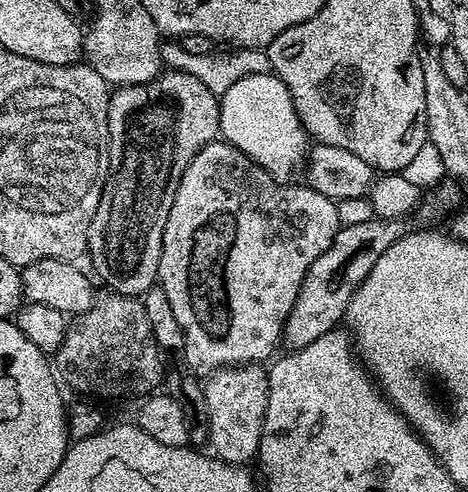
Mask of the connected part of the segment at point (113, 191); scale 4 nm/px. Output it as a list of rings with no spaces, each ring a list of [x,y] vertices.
[[[165,69],[154,80],[134,84],[133,86],[122,86],[111,91],[108,99],[108,160],[106,173],[104,174],[104,191],[98,200],[98,212],[94,212],[94,220],[88,229],[87,257],[92,257],[92,266],[96,269],[95,277],[108,285],[107,289],[114,294],[125,294],[127,298],[140,298],[144,296],[151,286],[155,287],[160,273],[160,253],[162,252],[162,236],[166,228],[166,220],[170,216],[170,208],[174,204],[174,192],[178,192],[178,184],[182,180],[182,172],[194,160],[194,156],[207,142],[217,141],[220,133],[220,99],[206,88],[192,75],[184,74],[182,71]]]

